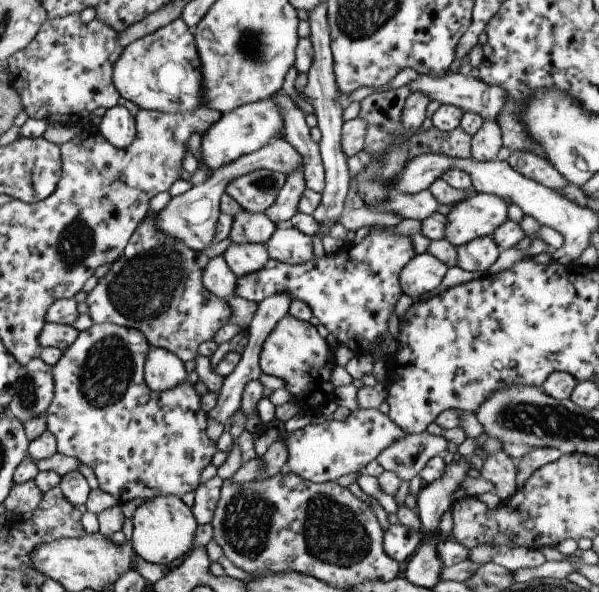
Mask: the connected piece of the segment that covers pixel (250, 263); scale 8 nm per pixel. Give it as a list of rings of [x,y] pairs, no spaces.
[[[230,242],[222,256],[236,277],[260,269],[269,258],[265,244],[259,243],[237,244]]]

